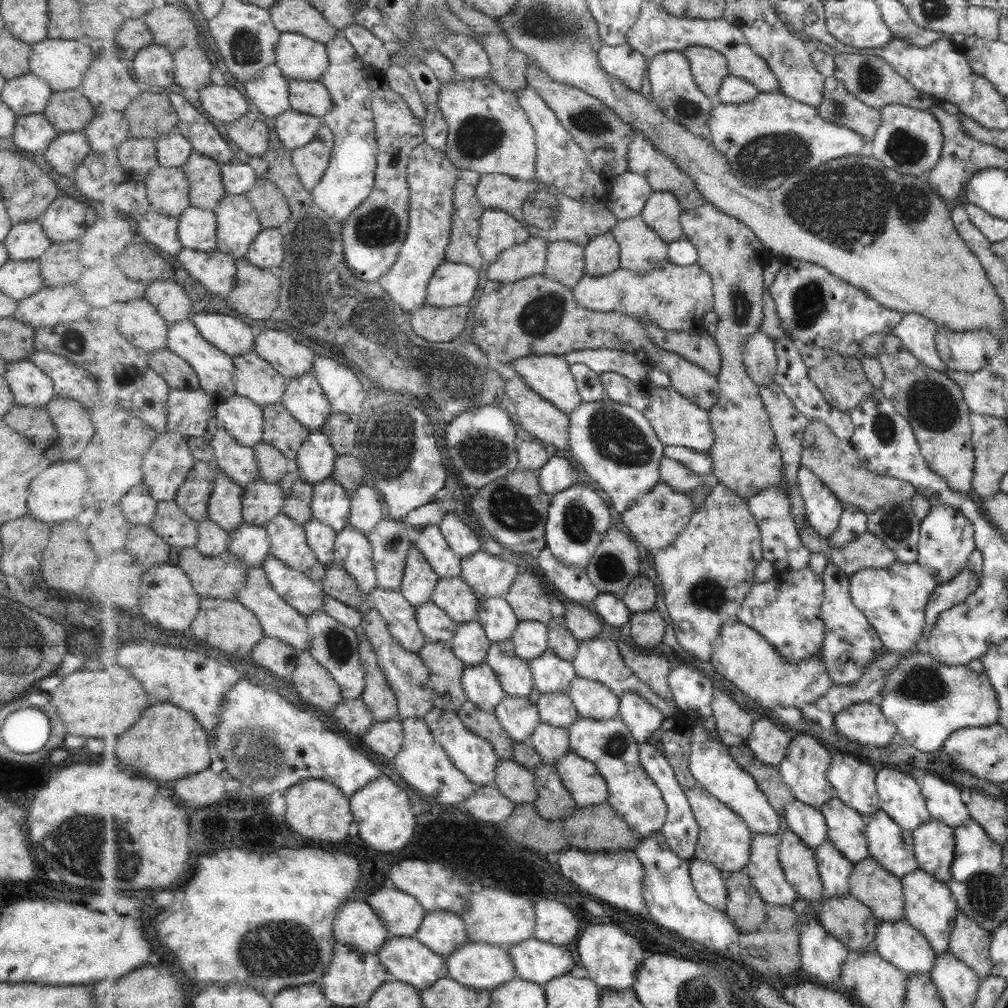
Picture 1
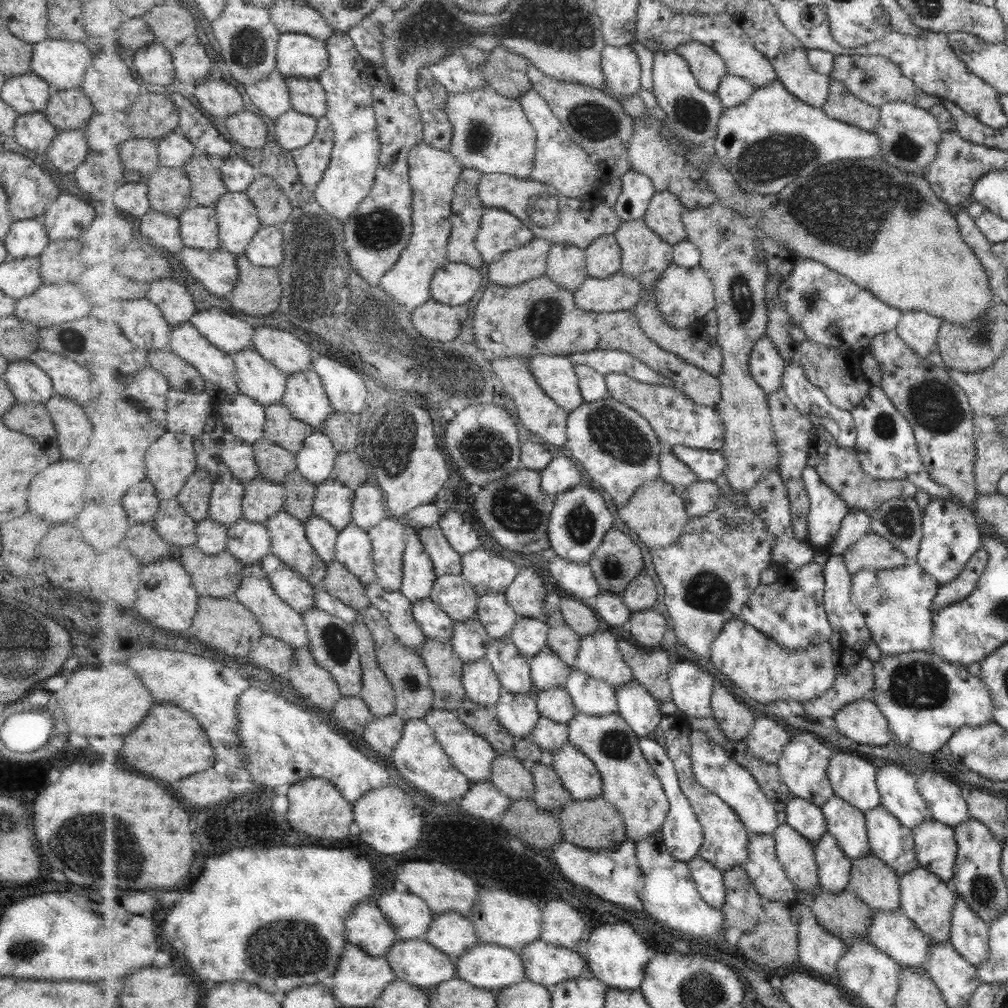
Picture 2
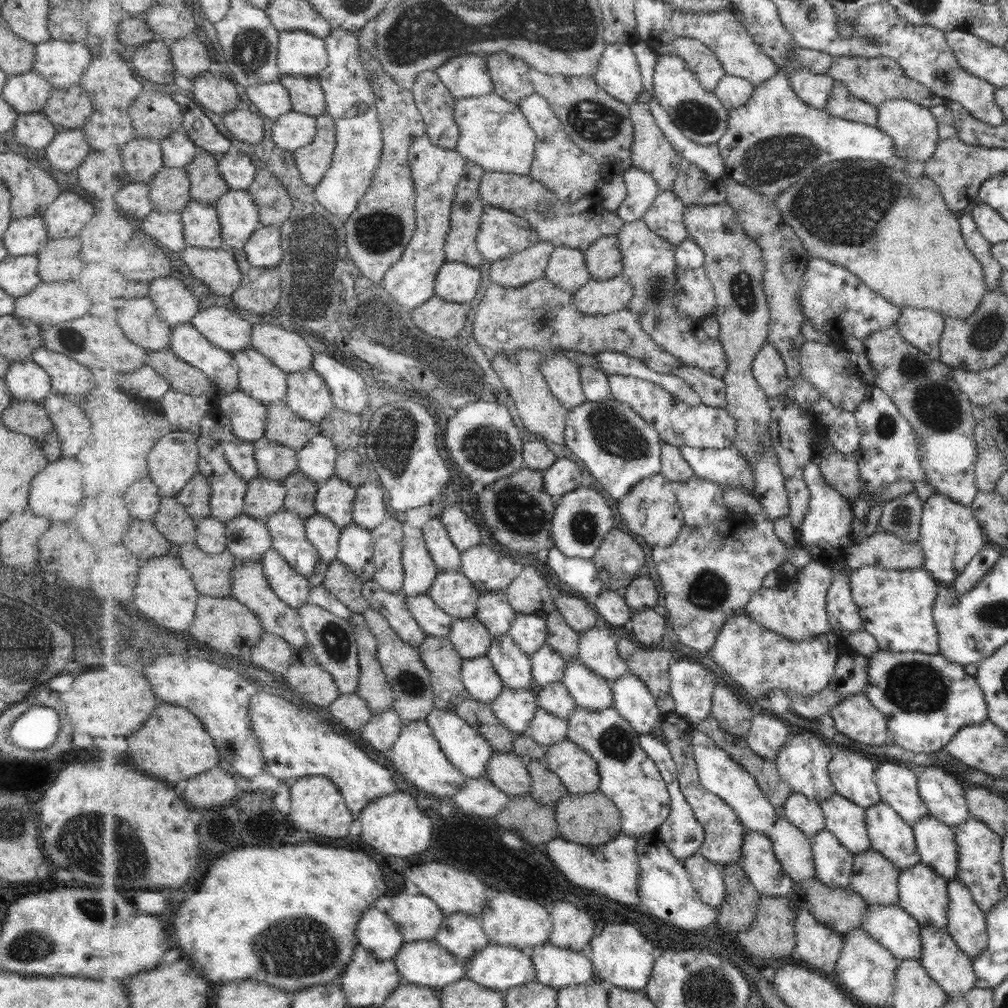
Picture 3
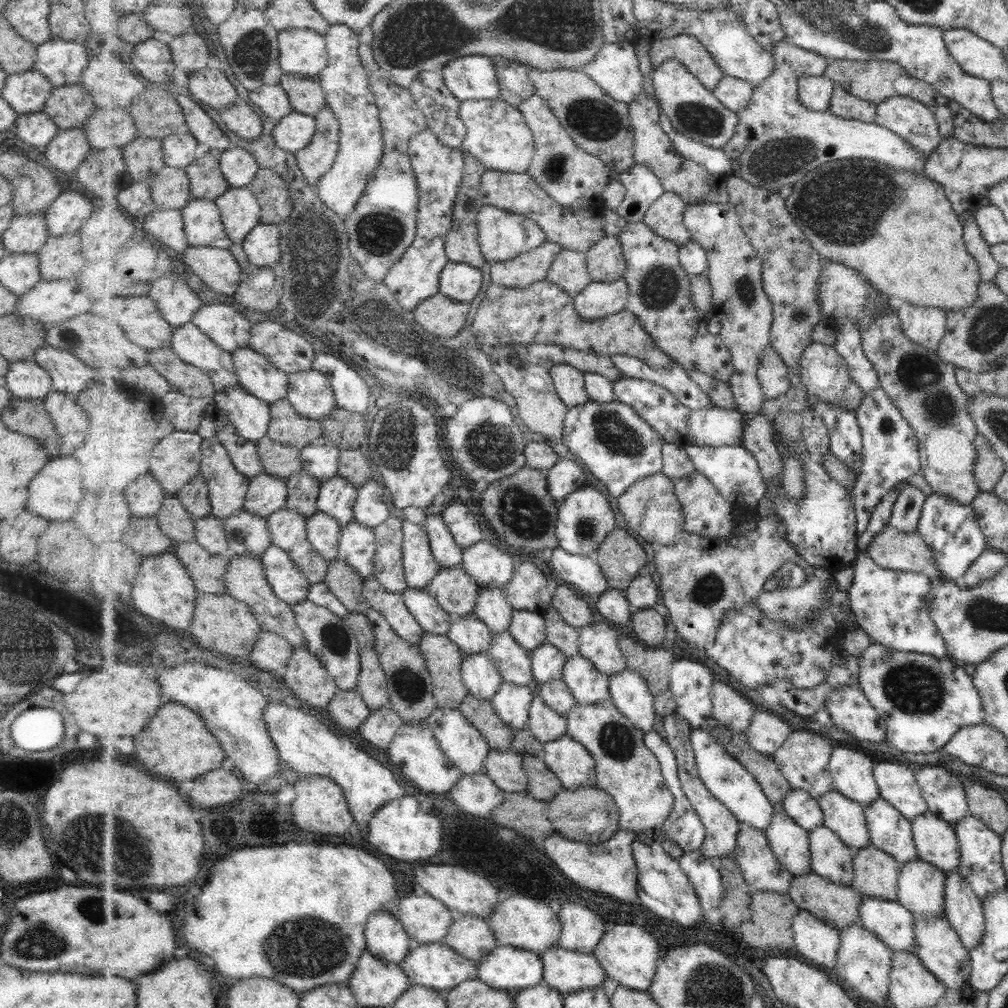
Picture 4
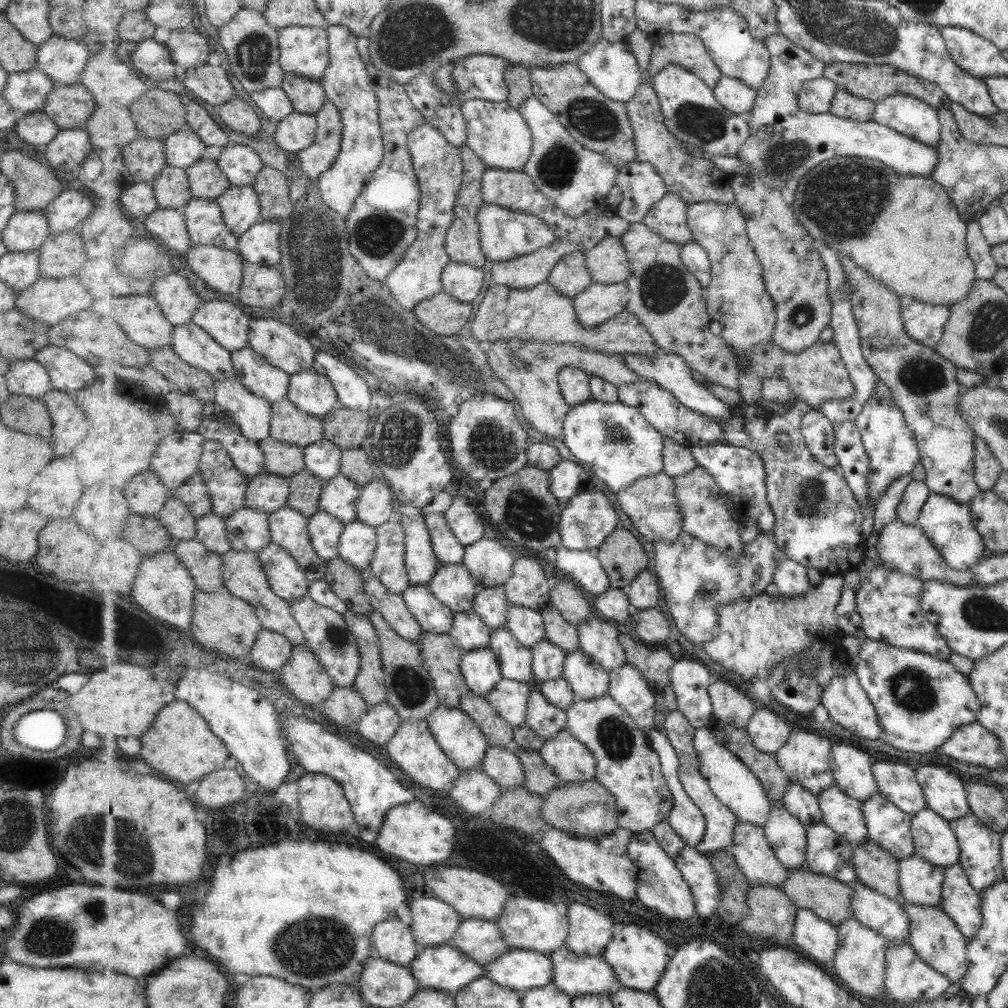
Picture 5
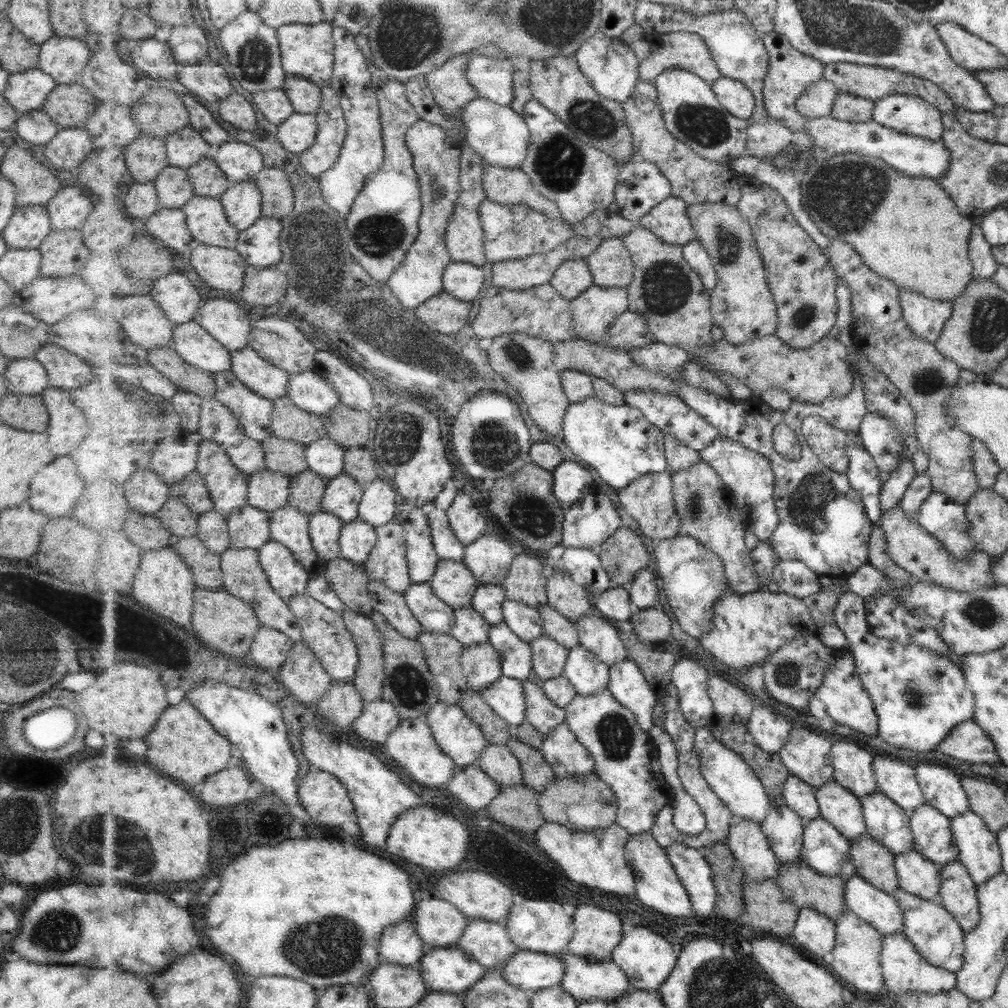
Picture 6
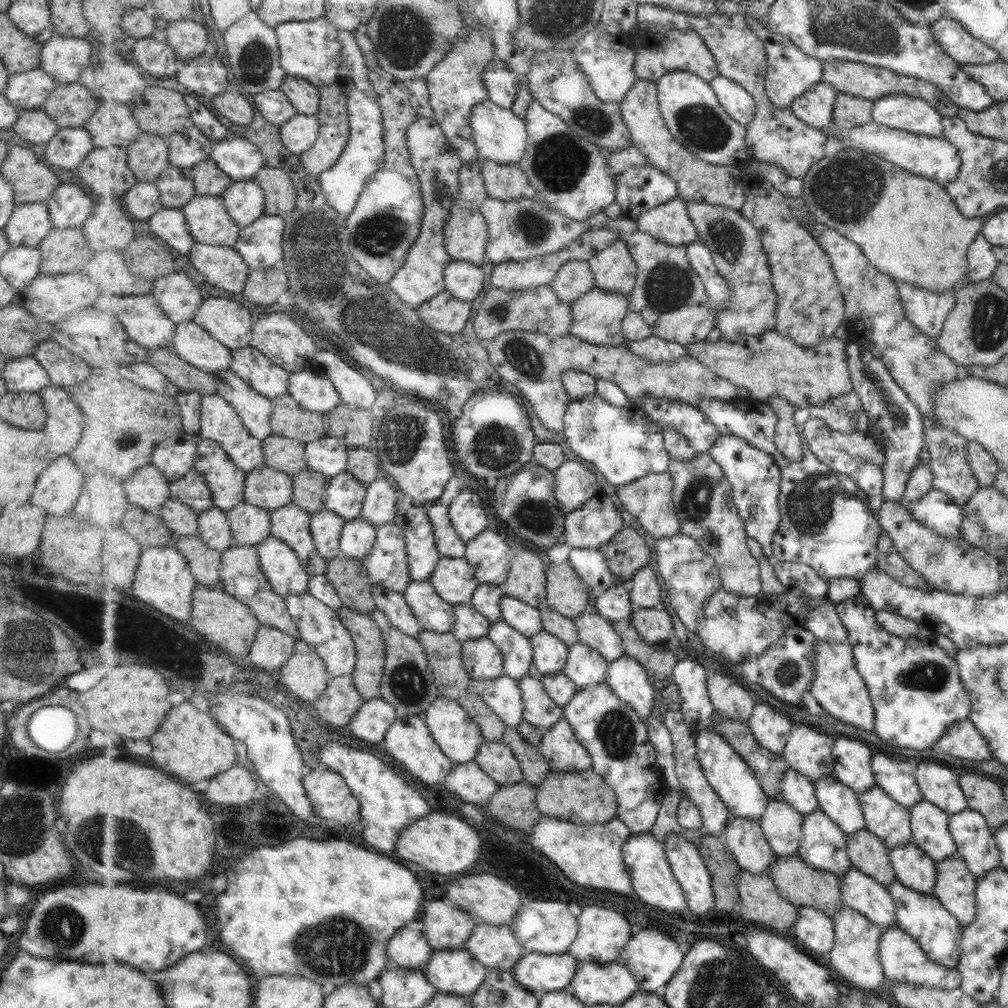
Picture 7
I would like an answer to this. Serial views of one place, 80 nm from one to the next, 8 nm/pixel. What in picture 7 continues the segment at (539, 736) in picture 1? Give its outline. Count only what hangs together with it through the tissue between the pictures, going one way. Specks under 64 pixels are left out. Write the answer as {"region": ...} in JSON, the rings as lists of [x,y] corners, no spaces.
{"region":[[[527,675],[519,679],[519,682],[526,706],[524,721],[546,730],[564,718],[564,707],[559,706],[550,694],[547,694],[542,680]]]}

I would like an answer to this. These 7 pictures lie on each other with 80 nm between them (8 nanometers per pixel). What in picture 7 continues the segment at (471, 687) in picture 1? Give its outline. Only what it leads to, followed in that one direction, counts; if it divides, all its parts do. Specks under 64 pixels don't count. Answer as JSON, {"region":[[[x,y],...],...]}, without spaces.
{"region":[[[487,636],[462,643],[464,666],[474,680],[491,680],[506,674],[501,649]]]}

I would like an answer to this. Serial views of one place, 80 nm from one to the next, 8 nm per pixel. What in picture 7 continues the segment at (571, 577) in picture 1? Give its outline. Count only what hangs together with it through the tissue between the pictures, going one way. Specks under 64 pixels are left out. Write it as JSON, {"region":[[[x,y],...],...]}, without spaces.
{"region":[[[574,548],[568,561],[579,573],[580,579],[597,594],[622,583],[620,578],[611,572],[604,553],[598,549]]]}

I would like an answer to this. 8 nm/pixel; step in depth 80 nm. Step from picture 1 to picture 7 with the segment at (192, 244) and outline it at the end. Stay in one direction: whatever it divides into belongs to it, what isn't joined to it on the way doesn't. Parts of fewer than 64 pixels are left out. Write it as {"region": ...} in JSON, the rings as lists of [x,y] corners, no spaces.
{"region":[[[197,194],[182,209],[196,243],[233,248],[237,245],[243,228],[231,218],[222,197]]]}

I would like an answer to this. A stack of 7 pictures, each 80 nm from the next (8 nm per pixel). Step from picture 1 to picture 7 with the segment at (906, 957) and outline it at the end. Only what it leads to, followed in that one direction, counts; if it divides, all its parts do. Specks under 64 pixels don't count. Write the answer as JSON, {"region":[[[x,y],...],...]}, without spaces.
{"region":[[[851,868],[842,880],[842,899],[847,907],[865,914],[885,929],[897,925],[896,906],[889,890],[870,875]]]}

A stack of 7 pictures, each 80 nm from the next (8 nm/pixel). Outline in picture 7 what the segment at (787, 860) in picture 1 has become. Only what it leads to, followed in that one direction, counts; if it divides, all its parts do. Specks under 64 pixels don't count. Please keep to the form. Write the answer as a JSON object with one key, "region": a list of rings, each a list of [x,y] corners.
{"region":[[[771,800],[767,807],[766,813],[760,818],[759,822],[762,823],[762,829],[770,842],[772,849],[778,856],[791,856],[798,854],[800,846],[802,845],[803,838],[803,825],[806,820],[806,815],[801,814],[795,807],[792,807],[785,800],[778,802]]]}

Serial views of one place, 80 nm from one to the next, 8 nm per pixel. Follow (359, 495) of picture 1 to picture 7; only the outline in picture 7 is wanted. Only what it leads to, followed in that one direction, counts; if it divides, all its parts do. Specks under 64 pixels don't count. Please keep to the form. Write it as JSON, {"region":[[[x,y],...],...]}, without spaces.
{"region":[[[383,475],[372,483],[368,483],[368,493],[362,508],[361,516],[377,527],[399,521],[400,507],[397,505],[397,502],[399,502],[399,492],[397,492],[397,489],[398,486],[392,479],[388,477],[385,479]]]}

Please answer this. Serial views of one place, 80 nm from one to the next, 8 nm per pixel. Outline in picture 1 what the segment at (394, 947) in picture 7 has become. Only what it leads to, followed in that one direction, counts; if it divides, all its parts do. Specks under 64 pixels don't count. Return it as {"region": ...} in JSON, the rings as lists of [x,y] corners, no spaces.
{"region":[[[351,898],[339,907],[334,922],[334,937],[339,942],[350,946],[355,950],[378,954],[381,945],[384,945],[393,934],[387,930],[382,918],[375,909],[363,898]]]}

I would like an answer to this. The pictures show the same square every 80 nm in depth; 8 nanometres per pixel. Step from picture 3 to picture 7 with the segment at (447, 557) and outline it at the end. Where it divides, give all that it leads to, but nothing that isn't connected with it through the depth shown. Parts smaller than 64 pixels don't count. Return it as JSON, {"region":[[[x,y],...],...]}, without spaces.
{"region":[[[434,503],[427,507],[427,511],[431,522],[434,523],[436,546],[442,556],[464,558],[467,543],[457,534],[450,519],[449,507]]]}

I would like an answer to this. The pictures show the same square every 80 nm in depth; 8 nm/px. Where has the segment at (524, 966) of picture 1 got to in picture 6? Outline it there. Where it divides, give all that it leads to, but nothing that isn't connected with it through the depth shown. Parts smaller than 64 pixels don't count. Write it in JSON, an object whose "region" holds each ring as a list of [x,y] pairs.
{"region":[[[570,950],[565,953],[560,952],[557,955],[566,962],[566,976],[563,977],[561,985],[569,994],[574,995],[579,1002],[599,999],[613,1003],[633,989],[626,971],[612,960],[588,959],[573,954]]]}

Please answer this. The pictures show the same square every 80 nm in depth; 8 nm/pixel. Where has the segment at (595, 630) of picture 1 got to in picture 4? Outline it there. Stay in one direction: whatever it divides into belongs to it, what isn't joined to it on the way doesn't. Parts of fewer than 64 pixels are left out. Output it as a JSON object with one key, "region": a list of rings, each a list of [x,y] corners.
{"region":[[[557,586],[552,601],[554,607],[571,626],[579,629],[593,623],[593,612],[589,604],[577,596],[577,590],[573,586]]]}

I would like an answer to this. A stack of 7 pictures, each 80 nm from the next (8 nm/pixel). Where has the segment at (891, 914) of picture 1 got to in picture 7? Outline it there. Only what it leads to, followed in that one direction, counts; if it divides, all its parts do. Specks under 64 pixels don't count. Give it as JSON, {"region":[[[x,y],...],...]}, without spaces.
{"region":[[[861,829],[848,833],[848,849],[852,867],[870,875],[887,889],[896,881],[894,866],[890,860],[890,847],[874,832]]]}

